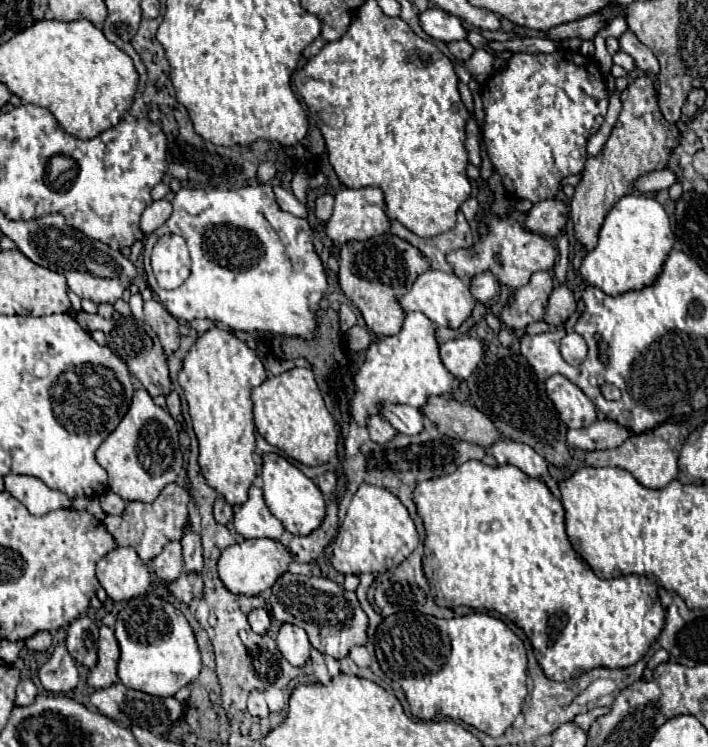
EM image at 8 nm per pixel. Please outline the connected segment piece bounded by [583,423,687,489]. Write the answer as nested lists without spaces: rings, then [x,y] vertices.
[[[661,423],[649,433],[633,433],[627,441],[615,449],[607,451],[591,451],[585,453],[583,463],[589,467],[621,467],[629,471],[643,487],[647,489],[663,489],[673,479],[677,479],[677,459],[679,451],[687,439],[687,429],[675,423]]]

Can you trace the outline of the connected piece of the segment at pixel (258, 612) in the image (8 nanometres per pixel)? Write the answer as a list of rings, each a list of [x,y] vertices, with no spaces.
[[[255,609],[255,611],[249,613],[249,625],[259,635],[265,635],[267,633],[269,623],[271,623],[271,619],[269,619],[269,615],[267,615],[265,609]]]

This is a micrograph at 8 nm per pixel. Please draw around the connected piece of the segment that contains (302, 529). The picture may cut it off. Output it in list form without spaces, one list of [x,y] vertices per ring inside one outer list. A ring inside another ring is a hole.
[[[267,453],[263,455],[263,493],[265,493],[265,503],[269,511],[285,525],[285,529],[293,535],[309,535],[321,521],[325,519],[325,499],[319,487],[305,477],[295,465],[291,465],[285,457],[277,453]]]

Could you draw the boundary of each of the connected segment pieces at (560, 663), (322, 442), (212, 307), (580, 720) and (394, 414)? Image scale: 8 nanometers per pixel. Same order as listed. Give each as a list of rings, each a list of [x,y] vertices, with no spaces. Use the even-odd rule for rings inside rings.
[[[467,461],[461,467],[457,467],[453,473],[437,477],[437,479],[429,479],[429,481],[421,481],[415,491],[415,505],[417,505],[417,513],[423,519],[425,525],[426,537],[424,542],[424,557],[422,565],[425,569],[431,593],[437,601],[437,605],[455,609],[461,605],[467,605],[471,609],[485,609],[485,611],[497,611],[503,617],[511,619],[517,627],[521,627],[525,631],[525,635],[529,637],[535,657],[541,665],[541,669],[545,671],[545,675],[553,681],[569,681],[573,677],[579,677],[595,667],[631,667],[635,665],[651,647],[651,643],[659,637],[661,629],[663,629],[663,621],[665,621],[665,611],[661,607],[661,601],[657,597],[657,587],[653,591],[643,591],[641,581],[637,575],[629,575],[629,577],[617,577],[617,579],[599,579],[591,567],[577,555],[577,551],[571,547],[567,533],[565,533],[565,511],[561,501],[549,491],[549,487],[539,481],[533,479],[529,475],[525,475],[521,469],[513,467],[513,465],[501,465],[501,467],[491,467],[485,465],[481,461]]]
[[[295,367],[281,375],[270,376],[253,389],[255,427],[273,447],[305,465],[323,465],[337,453],[337,431],[331,413],[319,393],[311,369]]]
[[[255,185],[241,189],[181,189],[173,199],[173,213],[163,227],[145,237],[143,263],[147,273],[147,283],[165,305],[165,309],[181,321],[191,323],[193,319],[211,319],[223,323],[233,331],[247,333],[279,333],[291,337],[313,339],[317,329],[319,301],[327,291],[327,271],[321,263],[319,253],[313,245],[313,231],[305,219],[285,213],[273,195],[271,185]],[[265,213],[279,213],[279,233],[265,217]],[[163,233],[179,233],[185,237],[191,253],[191,275],[185,283],[173,291],[161,289],[153,277],[149,257],[151,249]]]
[[[595,707],[595,709],[591,709],[591,711],[587,711],[587,713],[583,713],[583,715],[577,715],[575,719],[573,719],[573,723],[577,725],[577,727],[581,727],[581,729],[585,729],[585,731],[589,731],[589,727],[591,727],[591,723],[597,719],[597,717],[601,717],[601,715],[605,715],[605,713],[609,713],[609,709],[607,707]]]
[[[383,405],[383,417],[405,435],[417,435],[425,429],[423,411],[409,405]]]

